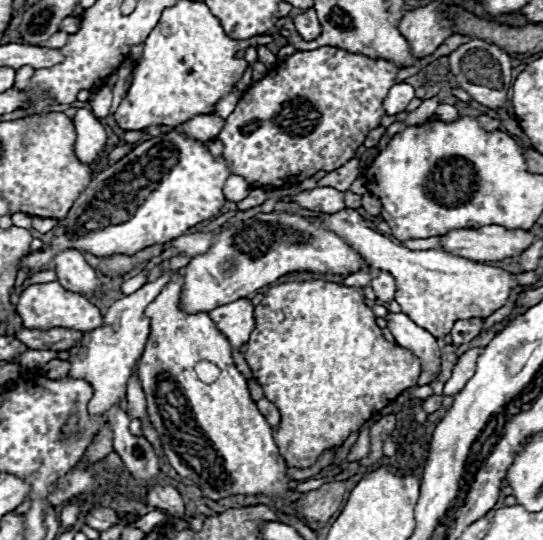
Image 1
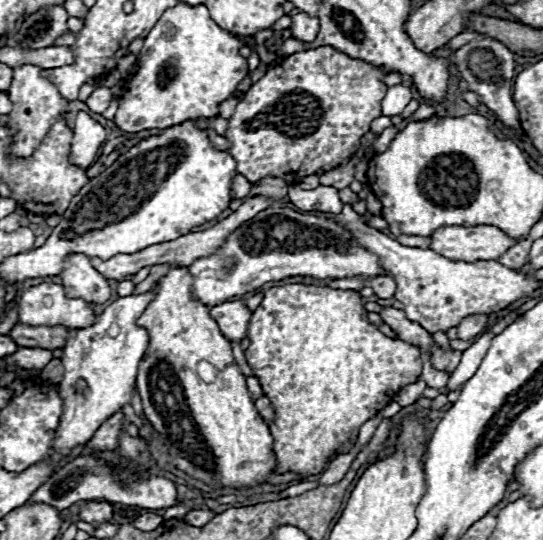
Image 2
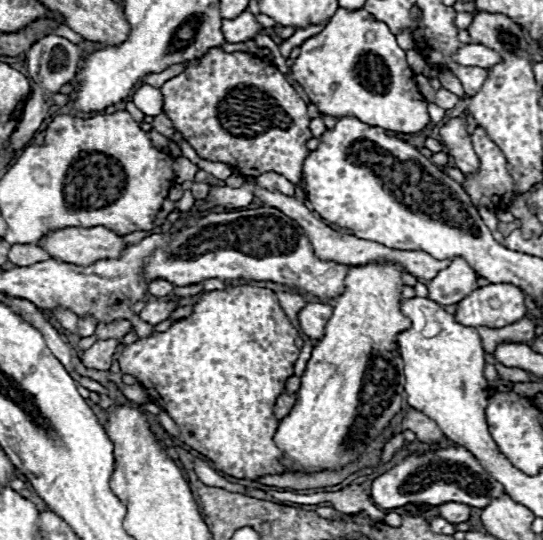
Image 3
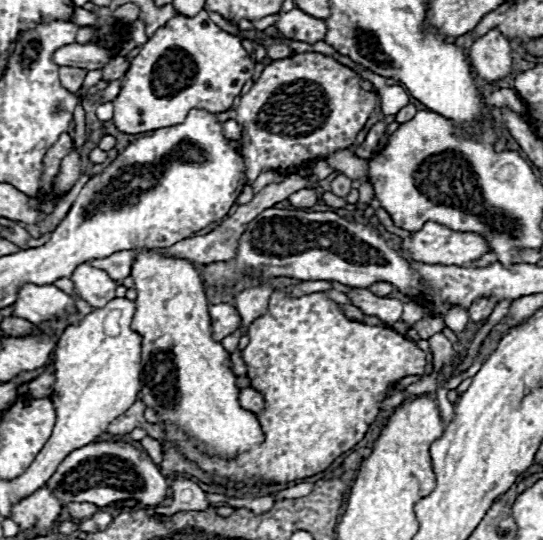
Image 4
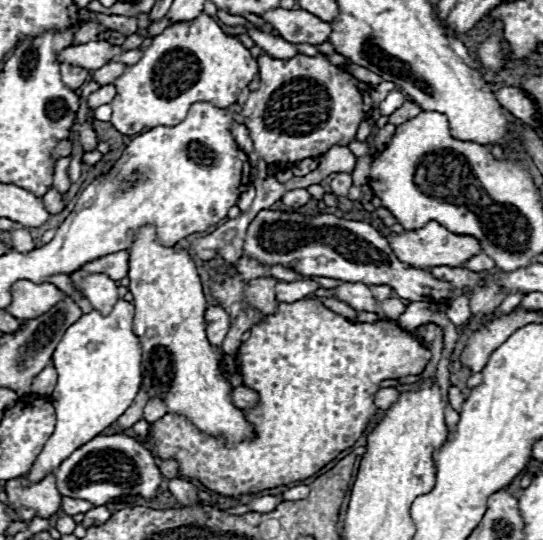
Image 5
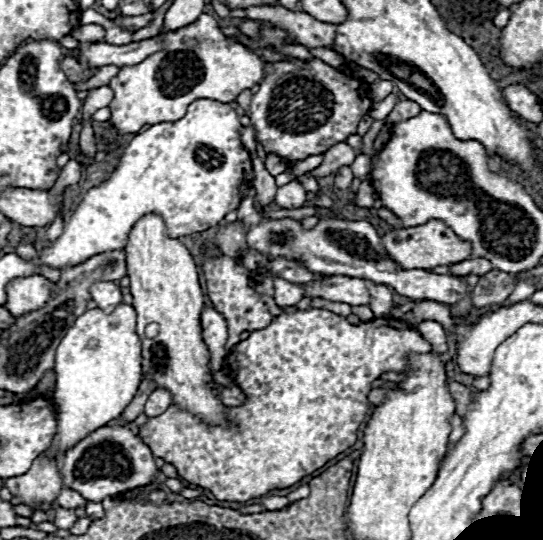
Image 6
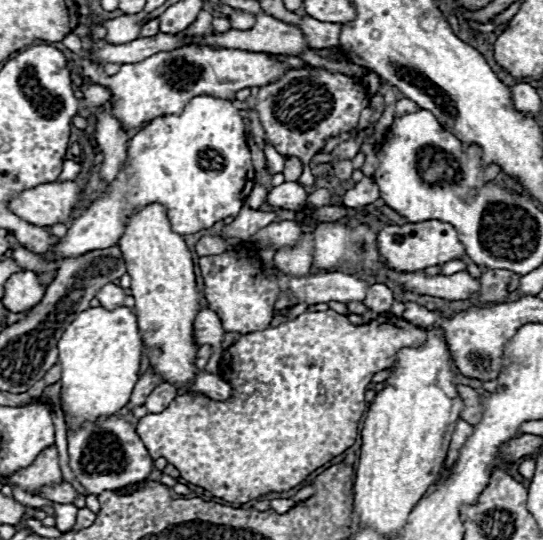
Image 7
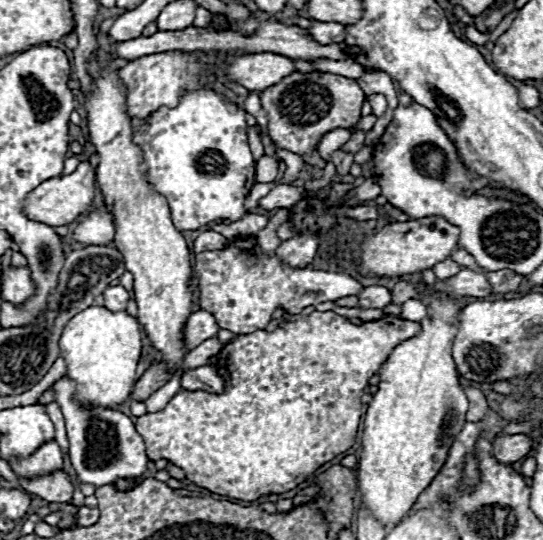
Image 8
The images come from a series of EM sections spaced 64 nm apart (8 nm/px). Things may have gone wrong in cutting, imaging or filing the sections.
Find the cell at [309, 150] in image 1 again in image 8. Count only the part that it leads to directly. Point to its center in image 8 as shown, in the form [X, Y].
[301, 110]

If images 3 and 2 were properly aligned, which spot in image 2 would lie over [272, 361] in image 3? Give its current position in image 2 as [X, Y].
[270, 361]

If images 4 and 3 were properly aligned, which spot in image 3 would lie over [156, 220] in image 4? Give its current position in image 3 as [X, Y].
[386, 220]

